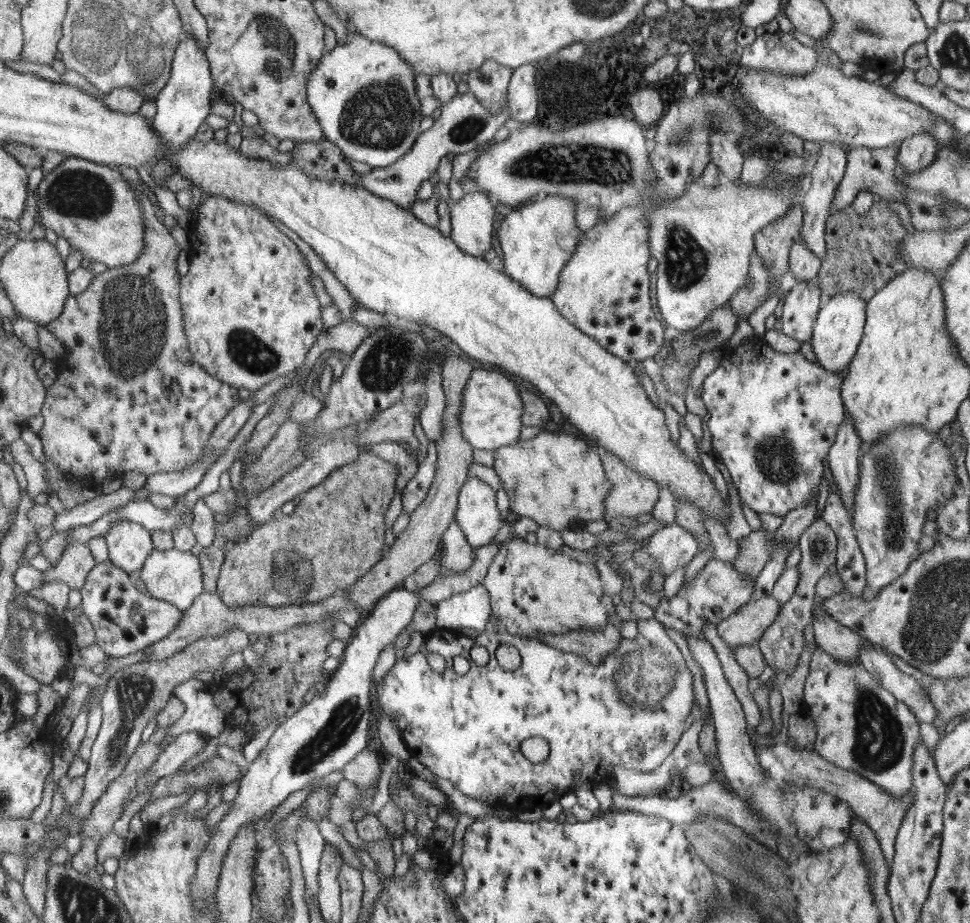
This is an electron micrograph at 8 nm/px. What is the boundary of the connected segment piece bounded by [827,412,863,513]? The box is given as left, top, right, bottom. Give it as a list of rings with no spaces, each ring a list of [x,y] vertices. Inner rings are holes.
[[[845,412],[844,422],[838,426],[836,440],[827,454],[828,464],[838,485],[845,507],[850,513],[854,510],[855,490],[859,481],[859,457],[863,442],[854,430],[852,415]]]

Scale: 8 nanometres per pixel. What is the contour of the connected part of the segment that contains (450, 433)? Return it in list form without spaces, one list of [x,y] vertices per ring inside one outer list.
[[[450,353],[443,359],[441,385],[445,394],[446,408],[443,412],[444,418],[442,418],[444,431],[435,444],[437,450],[436,474],[426,498],[416,510],[410,513],[408,527],[396,537],[393,545],[387,549],[386,556],[359,578],[356,584],[348,588],[351,603],[365,614],[369,613],[386,593],[402,587],[406,577],[409,577],[422,564],[426,564],[436,554],[438,543],[444,536],[445,530],[449,528],[451,522],[455,521],[459,494],[470,477],[470,470],[474,463],[473,454],[476,449],[466,440],[462,428],[460,428],[463,392],[471,380],[473,372],[474,369],[470,362],[461,359],[459,355]]]

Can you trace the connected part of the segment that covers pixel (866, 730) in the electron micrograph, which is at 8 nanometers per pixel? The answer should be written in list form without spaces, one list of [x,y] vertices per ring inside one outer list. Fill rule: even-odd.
[[[818,647],[811,655],[810,671],[804,686],[803,710],[814,718],[818,728],[813,743],[815,753],[830,764],[856,771],[881,786],[889,795],[901,797],[910,792],[913,785],[914,747],[922,739],[917,716],[905,702],[884,690],[861,663],[842,664]]]

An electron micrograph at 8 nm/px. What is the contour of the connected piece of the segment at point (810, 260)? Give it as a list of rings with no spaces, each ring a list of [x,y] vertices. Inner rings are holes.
[[[800,234],[793,241],[789,254],[789,271],[800,282],[817,279],[822,260],[814,254],[800,238]]]

